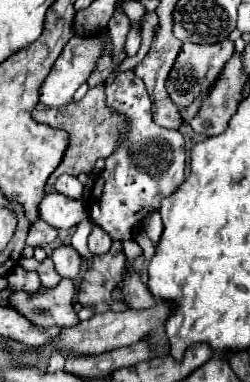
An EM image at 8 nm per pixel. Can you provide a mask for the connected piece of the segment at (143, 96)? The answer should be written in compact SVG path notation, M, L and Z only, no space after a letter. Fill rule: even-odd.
M134 70L118 72L104 90L106 106L126 118L128 132L126 138L120 140L116 150L106 158L106 168L94 182L90 218L114 240L122 240L132 238L136 218L144 218L146 214L160 210L160 202L184 182L184 138L178 130L162 128L152 120L150 96L144 82L134 74Z

